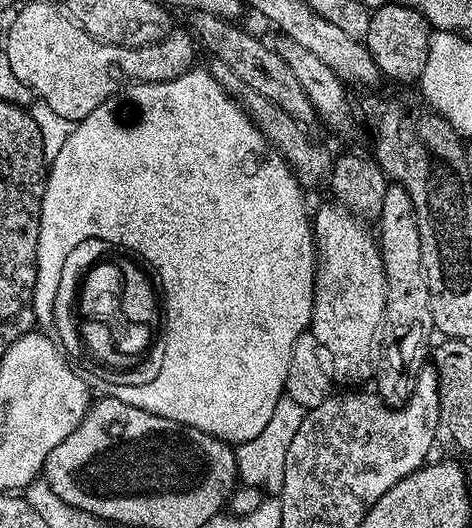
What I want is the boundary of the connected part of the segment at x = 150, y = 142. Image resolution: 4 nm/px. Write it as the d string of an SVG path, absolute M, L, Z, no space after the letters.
M191 66L191 67L190 67L190 68L189 68L189 69L187 69L187 71L186 71L186 72L184 72L184 73L182 73L182 74L180 74L180 75L179 75L179 76L177 76L177 77L175 77L175 78L174 78L174 79L162 79L162 80L148 80L148 81L145 81L145 82L134 82L134 83L131 83L131 84L130 84L130 85L129 85L129 86L126 86L126 87L123 87L123 89L122 89L122 91L120 91L120 92L117 92L117 93L116 93L116 95L115 95L115 96L113 96L113 97L112 97L112 98L108 98L108 99L107 99L107 100L105 100L105 102L103 102L103 104L101 104L101 105L100 105L100 106L96 106L96 110L92 110L92 114L88 114L88 115L87 115L87 116L85 116L85 117L84 117L84 118L83 118L83 119L82 119L82 120L79 120L79 121L77 121L77 123L75 123L75 124L74 124L74 125L73 125L73 127L71 127L71 129L70 129L70 131L69 131L69 133L68 133L68 135L67 135L67 138L66 138L66 141L65 141L65 142L64 142L64 144L63 144L63 146L62 146L62 147L61 147L61 148L60 148L60 154L56 154L56 155L55 155L55 156L53 156L53 157L52 157L52 159L51 159L51 160L50 160L50 161L49 161L49 164L48 164L48 175L47 175L47 176L46 176L46 177L45 177L45 180L44 180L44 183L45 183L45 186L46 186L46 193L44 193L44 194L43 194L43 195L42 195L42 217L41 217L41 218L40 218L40 238L39 238L39 239L38 239L38 269L37 269L37 270L36 270L36 282L35 282L35 283L34 283L34 304L46 304L46 296L56 296L56 294L57 294L57 290L58 290L58 287L57 287L57 286L56 286L56 285L54 285L54 272L63 272L63 271L65 271L65 270L66 270L66 269L67 269L67 267L68 267L68 259L69 259L69 257L70 257L70 255L71 255L71 253L73 253L73 252L74 252L74 251L75 251L75 248L76 248L76 246L74 246L74 244L82 244L82 243L84 243L84 242L85 242L85 240L86 240L86 239L88 239L88 238L89 238L89 236L99 236L99 238L98 238L98 240L99 240L99 241L102 241L102 242L122 242L122 241L118 241L118 240L134 240L134 248L135 248L135 249L134 249L134 248L133 248L133 251L134 251L134 252L135 252L135 253L137 253L137 255L138 255L138 256L139 256L139 257L141 257L141 259L142 259L142 260L143 260L143 261L145 261L145 263L146 263L146 260L147 260L147 262L148 262L148 263L150 263L150 264L151 264L151 266L152 266L152 267L154 267L154 272L155 272L155 274L156 274L156 275L158 275L158 280L159 280L159 281L158 281L158 280L157 280L157 283L158 283L158 284L159 284L159 287L160 287L160 299L161 299L161 301L162 301L162 303L163 303L163 305L164 305L164 317L165 317L165 316L166 316L166 324L165 324L165 320L164 320L164 327L163 327L163 328L162 328L162 329L161 329L161 332L160 332L160 339L161 339L161 341L162 341L162 349L163 349L163 350L164 350L164 362L163 362L163 363L162 363L162 365L161 365L161 366L160 366L160 370L159 370L159 371L158 371L158 373L157 373L157 374L156 374L156 378L152 378L152 382L144 382L144 383L143 383L143 384L141 384L141 385L140 385L140 386L120 386L120 385L119 385L119 384L110 384L110 383L108 383L108 382L107 382L107 381L106 381L106 380L98 380L98 381L97 381L97 384L96 384L96 386L98 386L98 388L99 388L99 389L98 389L98 390L97 390L97 391L98 391L98 392L99 392L99 393L101 393L101 395L104 395L104 396L117 396L117 397L118 397L118 398L120 398L120 402L128 402L128 406L136 406L136 407L137 407L137 408L139 408L139 409L140 409L140 410L148 410L148 411L149 411L149 412L151 412L151 413L152 413L152 414L156 414L156 415L157 415L157 416L159 416L159 417L160 417L160 418L168 418L168 419L169 419L169 420L171 420L171 421L172 421L172 422L176 422L176 423L177 423L177 424L183 424L183 425L184 425L184 426L188 426L188 427L189 427L189 428L195 428L195 429L196 429L196 430L200 430L200 431L201 431L201 432L203 432L203 433L204 433L204 434L208 434L208 435L209 435L209 436L215 436L215 437L216 437L216 438L217 438L217 440L224 440L224 441L227 441L227 442L229 442L229 443L230 443L230 444L231 444L231 445L234 445L234 446L237 446L237 445L240 445L240 444L242 444L242 443L244 443L244 442L245 442L245 441L246 441L246 440L250 440L250 439L252 439L252 438L255 438L255 437L256 437L256 434L259 434L259 433L260 433L260 430L262 430L262 429L264 429L264 426L265 426L265 425L267 425L267 423L268 423L268 418L270 418L270 417L271 417L271 415L272 415L272 410L274 410L274 409L275 409L275 407L276 407L276 402L277 402L277 400L278 400L278 399L280 399L280 398L281 398L281 397L282 397L282 396L283 396L283 395L284 395L284 393L285 393L285 391L286 391L286 379L287 379L287 378L288 378L288 366L289 366L289 365L290 365L290 363L291 363L291 362L292 362L292 350L293 350L293 349L294 349L294 343L295 343L295 342L296 342L296 338L300 338L300 334L301 334L301 333L302 333L302 332L305 332L305 331L307 331L307 329L309 329L309 326L310 326L310 319L311 319L311 318L312 318L312 314L313 314L313 313L314 313L314 285L315 285L315 283L316 283L316 241L315 241L315 239L314 239L314 230L313 230L313 227L312 227L312 216L311 216L311 213L310 213L310 212L309 212L309 211L308 211L308 212L307 212L307 213L306 213L306 200L305 200L305 198L304 198L304 197L302 197L302 195L304 195L304 189L303 189L303 187L302 187L302 185L301 185L301 184L299 184L299 182L298 182L298 177L297 177L297 176L295 176L295 175L294 175L294 172L293 172L293 171L292 171L292 170L291 170L291 168L290 168L290 166L289 166L289 164L287 164L287 162L286 162L286 159L284 159L284 157L282 157L282 156L281 156L281 155L280 155L280 154L279 154L279 153L278 153L278 152L276 152L276 151L274 151L274 149L273 149L273 148L271 148L271 146L270 146L270 144L269 144L269 142L267 142L267 140L266 140L266 135L265 135L265 134L263 134L263 133L262 133L262 131L260 131L260 130L259 130L259 129L258 129L258 128L257 128L257 126L255 126L255 125L254 125L254 124L253 124L253 122L252 122L252 121L251 121L251 120L250 120L250 115L248 115L248 114L247 114L247 113L246 113L246 112L245 112L245 110L244 110L244 109L242 109L242 105L241 105L241 104L239 104L239 103L238 103L238 101L237 101L237 100L235 100L235 99L234 99L234 97L233 97L233 96L231 96L231 95L230 95L230 93L229 93L229 92L227 92L227 91L226 91L226 89L225 89L225 87L224 87L224 84L223 84L223 81L221 81L221 80L217 80L217 79L216 79L216 77L214 77L214 75L212 75L212 74L211 74L211 73L210 73L210 71L209 71L209 70L207 70L207 69L206 69L206 68L205 68L205 67L202 67L202 68L198 68L198 67L199 67L199 66Z

